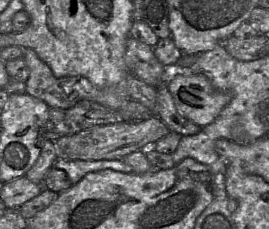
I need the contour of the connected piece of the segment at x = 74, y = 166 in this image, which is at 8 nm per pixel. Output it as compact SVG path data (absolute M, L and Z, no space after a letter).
M57 159L53 167L64 170L71 183L78 183L87 173L111 169L122 173L134 173L122 160L67 160Z

